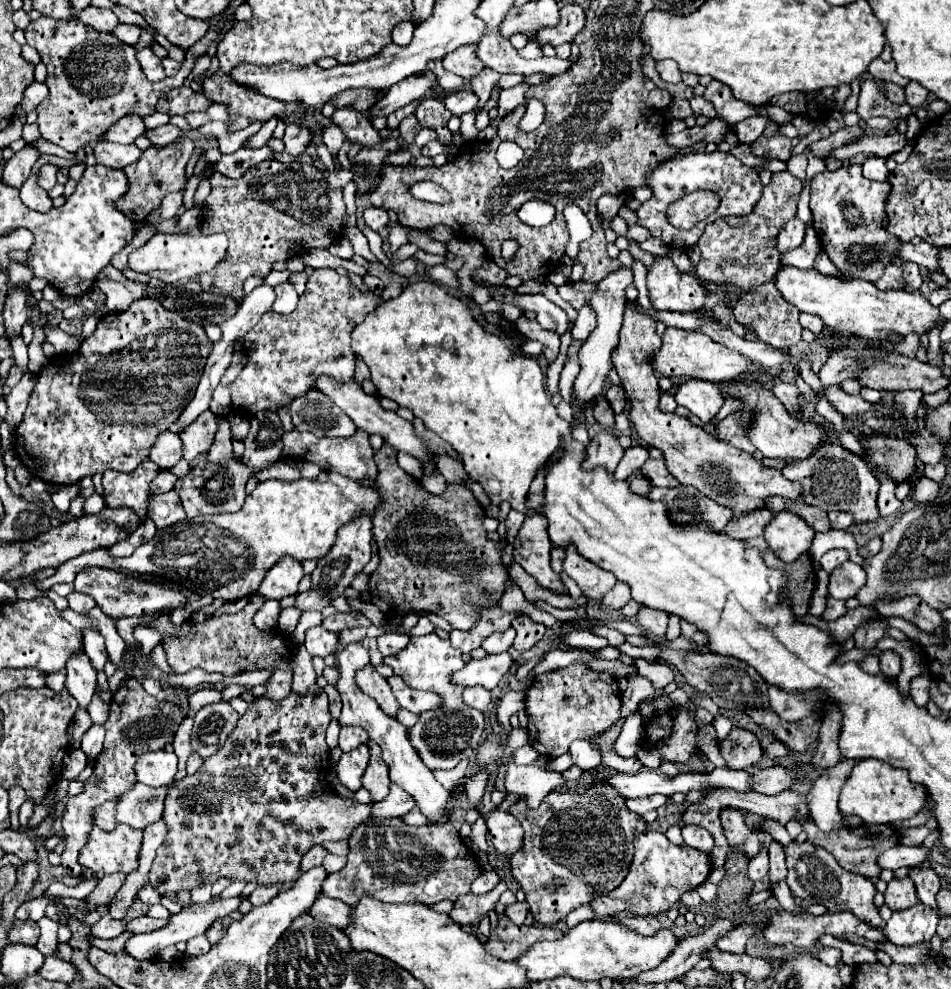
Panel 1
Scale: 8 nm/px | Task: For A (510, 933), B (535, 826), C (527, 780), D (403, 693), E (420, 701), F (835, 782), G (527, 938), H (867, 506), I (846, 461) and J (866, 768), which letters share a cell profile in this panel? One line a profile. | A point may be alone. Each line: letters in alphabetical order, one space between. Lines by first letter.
A G
B
C
D E
F
H I
J

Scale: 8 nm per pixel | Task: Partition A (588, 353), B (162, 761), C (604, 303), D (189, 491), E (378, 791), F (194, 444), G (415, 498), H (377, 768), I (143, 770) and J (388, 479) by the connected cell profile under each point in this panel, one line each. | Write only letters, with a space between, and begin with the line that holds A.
A C
B I
D
E H
F
G J

